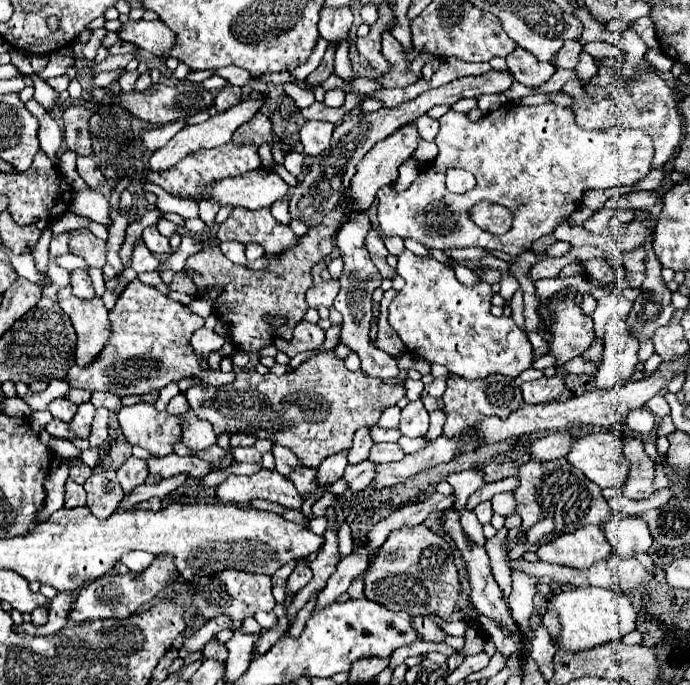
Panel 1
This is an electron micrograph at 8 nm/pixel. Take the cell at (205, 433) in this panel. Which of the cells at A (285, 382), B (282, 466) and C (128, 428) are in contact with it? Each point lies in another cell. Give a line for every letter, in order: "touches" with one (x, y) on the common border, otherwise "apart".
A: touches (205, 420)
B: apart
C: touches (181, 428)

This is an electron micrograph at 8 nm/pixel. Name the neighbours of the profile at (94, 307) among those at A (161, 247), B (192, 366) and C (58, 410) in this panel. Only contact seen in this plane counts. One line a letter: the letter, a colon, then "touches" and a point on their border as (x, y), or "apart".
A: apart
B: touches (102, 346)
C: apart

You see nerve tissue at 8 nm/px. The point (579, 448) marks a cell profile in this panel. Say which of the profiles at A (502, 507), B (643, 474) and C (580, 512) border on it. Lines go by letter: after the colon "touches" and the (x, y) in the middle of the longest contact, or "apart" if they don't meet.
A: apart
B: touches (626, 459)
C: touches (582, 473)

